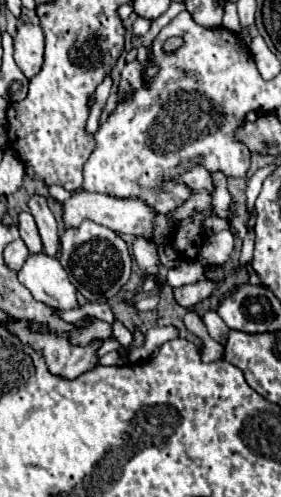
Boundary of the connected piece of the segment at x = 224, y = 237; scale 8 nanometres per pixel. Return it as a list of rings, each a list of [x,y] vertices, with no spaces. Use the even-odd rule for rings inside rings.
[[[220,232],[210,236],[210,240],[204,242],[202,252],[198,256],[200,264],[224,264],[234,248],[234,236],[230,232]]]

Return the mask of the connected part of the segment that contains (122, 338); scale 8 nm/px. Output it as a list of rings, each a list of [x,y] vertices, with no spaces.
[[[118,320],[113,321],[113,336],[124,348],[128,348],[132,342],[132,332]]]

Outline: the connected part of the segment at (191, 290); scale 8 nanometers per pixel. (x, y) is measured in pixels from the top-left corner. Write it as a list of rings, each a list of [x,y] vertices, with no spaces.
[[[204,278],[200,282],[174,288],[174,302],[184,306],[184,308],[188,308],[188,310],[192,310],[196,304],[200,304],[206,298],[210,298],[214,292],[216,292],[216,282]]]

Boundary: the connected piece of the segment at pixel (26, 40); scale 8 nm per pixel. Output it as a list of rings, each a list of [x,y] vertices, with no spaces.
[[[20,24],[14,38],[14,60],[26,78],[34,78],[44,62],[44,34],[40,26]]]

